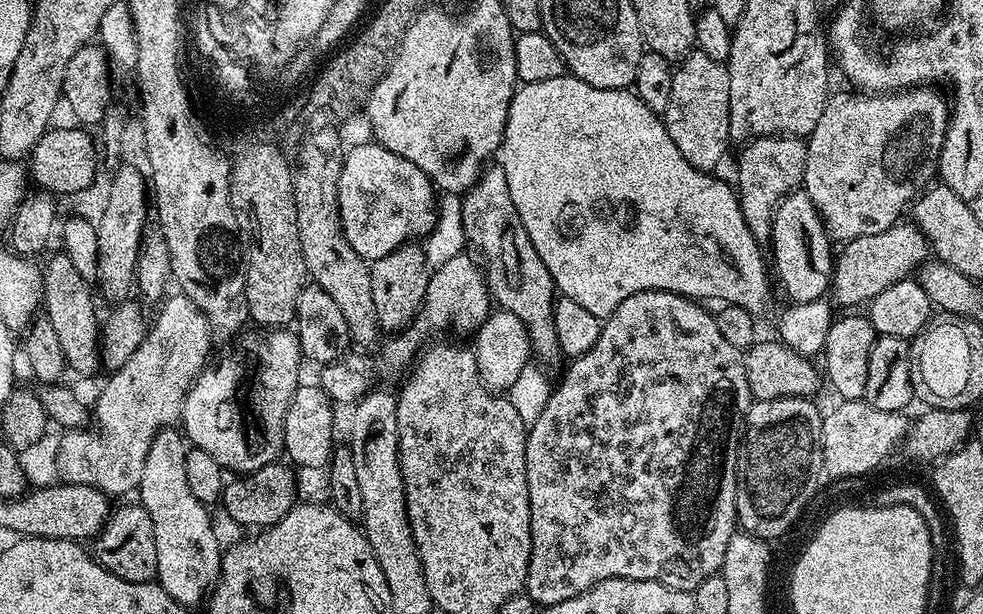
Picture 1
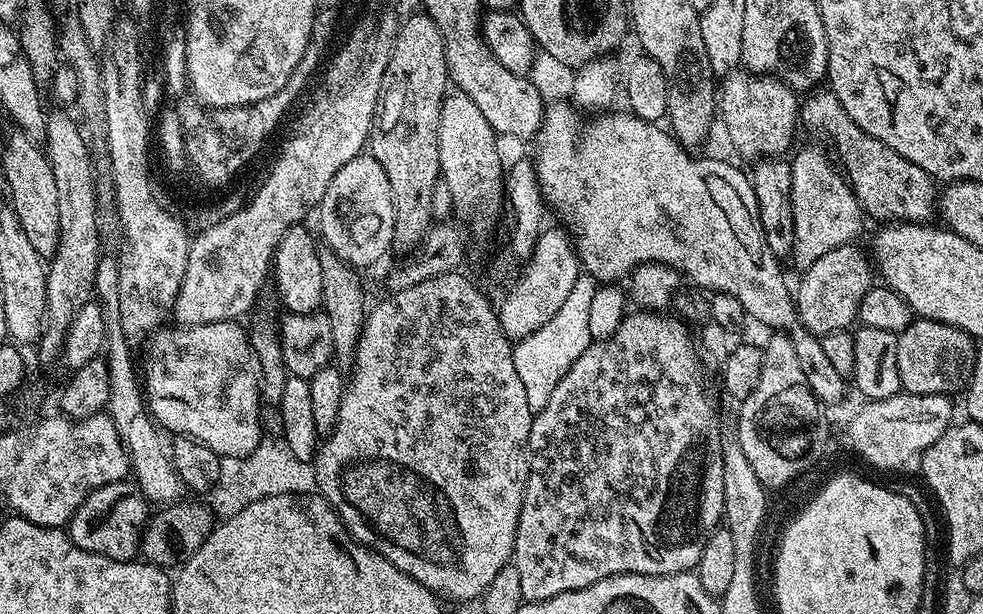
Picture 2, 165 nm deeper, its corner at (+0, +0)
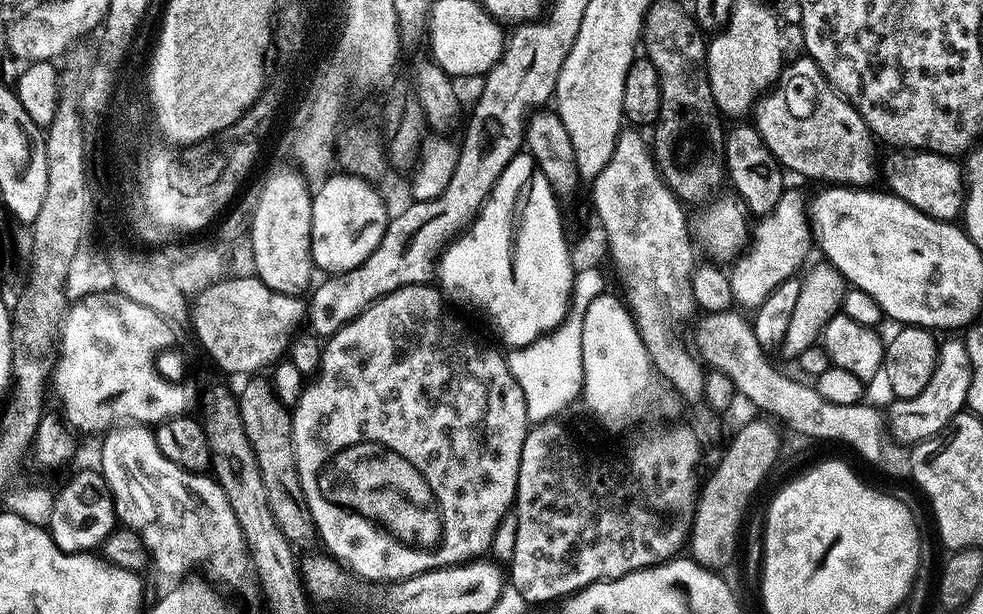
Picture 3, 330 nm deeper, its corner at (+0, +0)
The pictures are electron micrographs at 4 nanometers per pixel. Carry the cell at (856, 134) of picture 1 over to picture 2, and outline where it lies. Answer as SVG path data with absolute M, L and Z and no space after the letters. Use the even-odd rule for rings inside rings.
M804 148L790 160L792 181L788 201L792 203L794 226L790 260L800 270L813 266L822 254L829 253L835 247L853 243L860 232L860 223L866 220L843 171L834 163L833 157L825 152L820 148Z

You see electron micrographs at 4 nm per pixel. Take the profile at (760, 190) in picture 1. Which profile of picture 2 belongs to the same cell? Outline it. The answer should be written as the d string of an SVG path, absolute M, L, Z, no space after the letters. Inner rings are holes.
M733 70L723 77L718 92L719 123L724 123L728 140L742 159L755 162L785 155L798 129L798 96L793 89L775 76Z

